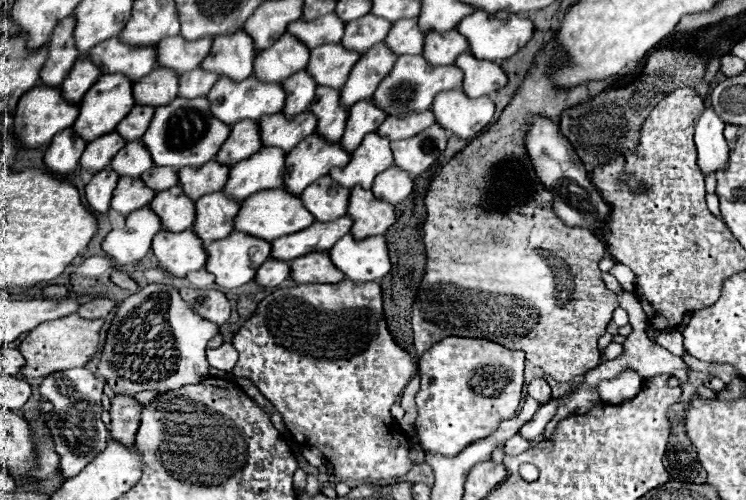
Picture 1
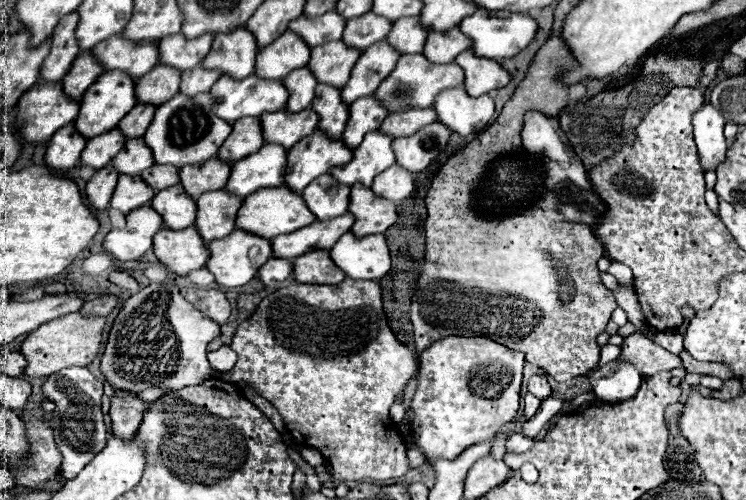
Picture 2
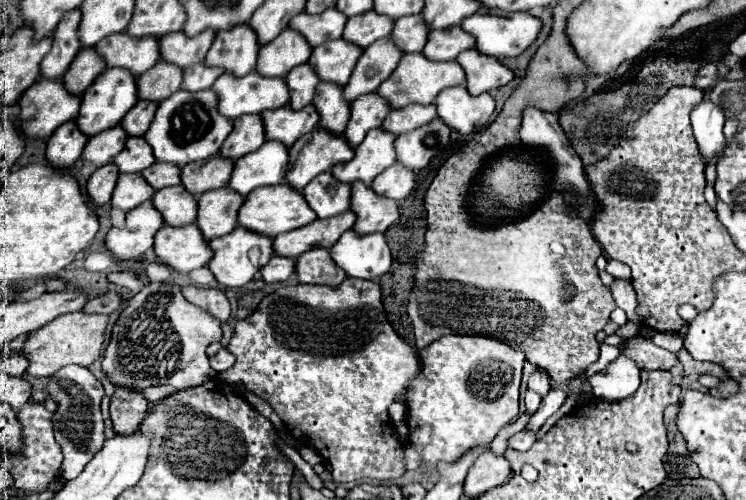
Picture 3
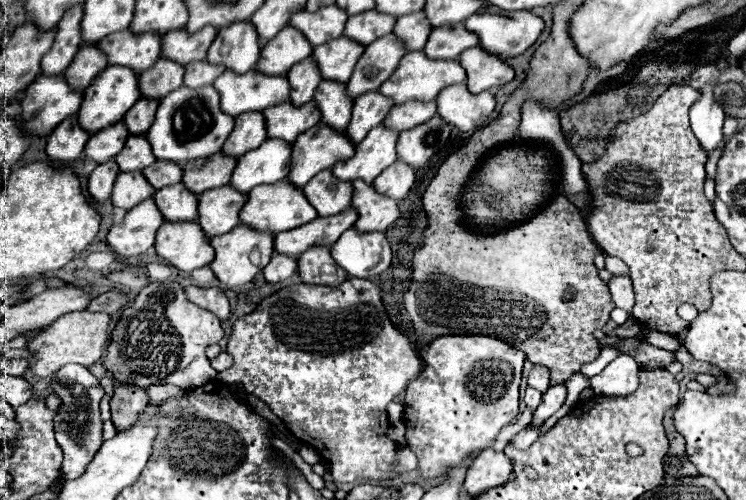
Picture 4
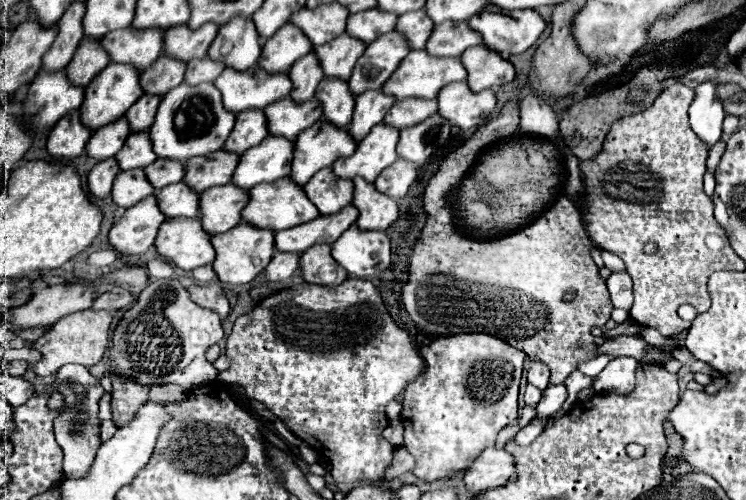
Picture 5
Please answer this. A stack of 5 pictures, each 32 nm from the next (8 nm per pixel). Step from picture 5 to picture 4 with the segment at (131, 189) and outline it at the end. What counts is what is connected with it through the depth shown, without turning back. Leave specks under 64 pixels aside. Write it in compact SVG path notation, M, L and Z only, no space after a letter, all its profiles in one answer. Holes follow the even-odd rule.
M142 172L136 174L118 174L114 192L112 192L112 204L116 208L130 210L138 206L138 202L144 202L146 198L154 196L156 190L148 186L148 180L142 176Z

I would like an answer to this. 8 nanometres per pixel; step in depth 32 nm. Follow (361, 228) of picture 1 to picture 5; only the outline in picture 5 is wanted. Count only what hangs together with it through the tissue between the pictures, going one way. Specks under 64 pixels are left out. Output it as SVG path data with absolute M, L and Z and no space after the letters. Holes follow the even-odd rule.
M354 182L352 206L358 208L360 216L356 220L360 230L386 230L398 218L398 204L394 198L380 194L368 182Z

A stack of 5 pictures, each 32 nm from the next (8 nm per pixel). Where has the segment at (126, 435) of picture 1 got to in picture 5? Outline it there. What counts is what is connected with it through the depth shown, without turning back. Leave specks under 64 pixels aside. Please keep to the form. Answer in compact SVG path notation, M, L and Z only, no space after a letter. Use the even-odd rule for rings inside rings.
M110 374L112 378L112 422L122 428L136 412L148 402L148 386L136 386L136 382Z

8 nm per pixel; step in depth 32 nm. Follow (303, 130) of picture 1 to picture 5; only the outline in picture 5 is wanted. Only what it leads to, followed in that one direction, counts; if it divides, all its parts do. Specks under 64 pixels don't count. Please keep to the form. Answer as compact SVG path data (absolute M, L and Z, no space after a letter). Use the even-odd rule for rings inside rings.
M284 98L284 102L268 106L264 114L268 118L268 134L282 136L286 140L296 140L302 130L310 128L322 118L320 102L316 102L316 98L312 102L304 102L304 106L296 106L290 98Z

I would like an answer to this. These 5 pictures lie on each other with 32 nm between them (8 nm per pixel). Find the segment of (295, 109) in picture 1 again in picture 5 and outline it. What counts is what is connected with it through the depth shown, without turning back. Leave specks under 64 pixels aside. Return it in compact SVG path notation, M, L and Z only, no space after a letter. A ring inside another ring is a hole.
M308 54L308 58L300 58L300 62L296 62L296 66L292 66L292 70L288 72L290 80L292 80L292 92L290 98L298 104L312 100L318 82L324 78L324 74L320 74L320 64L316 62L314 54Z

